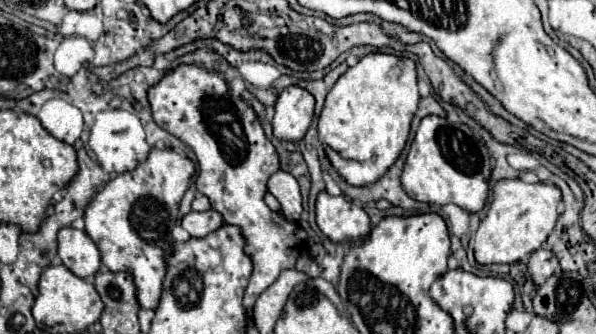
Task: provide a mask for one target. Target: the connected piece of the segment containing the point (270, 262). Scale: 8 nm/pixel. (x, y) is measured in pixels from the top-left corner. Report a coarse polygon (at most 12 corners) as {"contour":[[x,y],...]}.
{"contour":[[182,63],[152,119],[196,153],[198,191],[246,237],[258,295],[306,249],[264,203],[280,169],[250,103]]}

